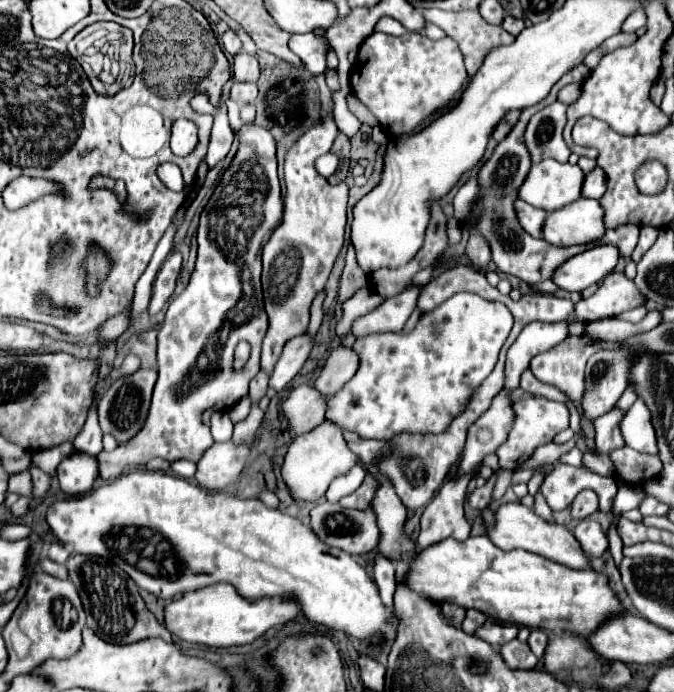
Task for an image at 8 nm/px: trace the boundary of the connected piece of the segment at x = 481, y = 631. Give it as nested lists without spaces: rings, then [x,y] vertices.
[[[485,621],[481,627],[475,629],[475,635],[483,641],[487,641],[493,647],[501,647],[507,641],[517,637],[519,627],[511,623],[497,623],[497,621]]]

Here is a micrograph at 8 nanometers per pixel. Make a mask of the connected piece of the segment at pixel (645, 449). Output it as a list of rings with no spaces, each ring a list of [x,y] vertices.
[[[637,399],[631,409],[625,413],[625,417],[619,423],[621,435],[625,443],[641,453],[657,455],[657,443],[655,443],[655,431],[651,425],[649,409],[641,399]]]

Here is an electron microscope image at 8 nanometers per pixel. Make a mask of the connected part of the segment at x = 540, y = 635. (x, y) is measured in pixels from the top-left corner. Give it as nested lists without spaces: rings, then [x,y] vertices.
[[[531,629],[531,635],[529,635],[529,647],[531,651],[541,659],[543,657],[543,651],[547,647],[547,633],[541,631],[541,629]]]

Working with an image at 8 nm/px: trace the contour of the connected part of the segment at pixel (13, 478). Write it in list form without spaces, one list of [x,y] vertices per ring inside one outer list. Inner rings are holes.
[[[28,472],[10,475],[7,493],[19,493],[32,497],[32,480]]]

